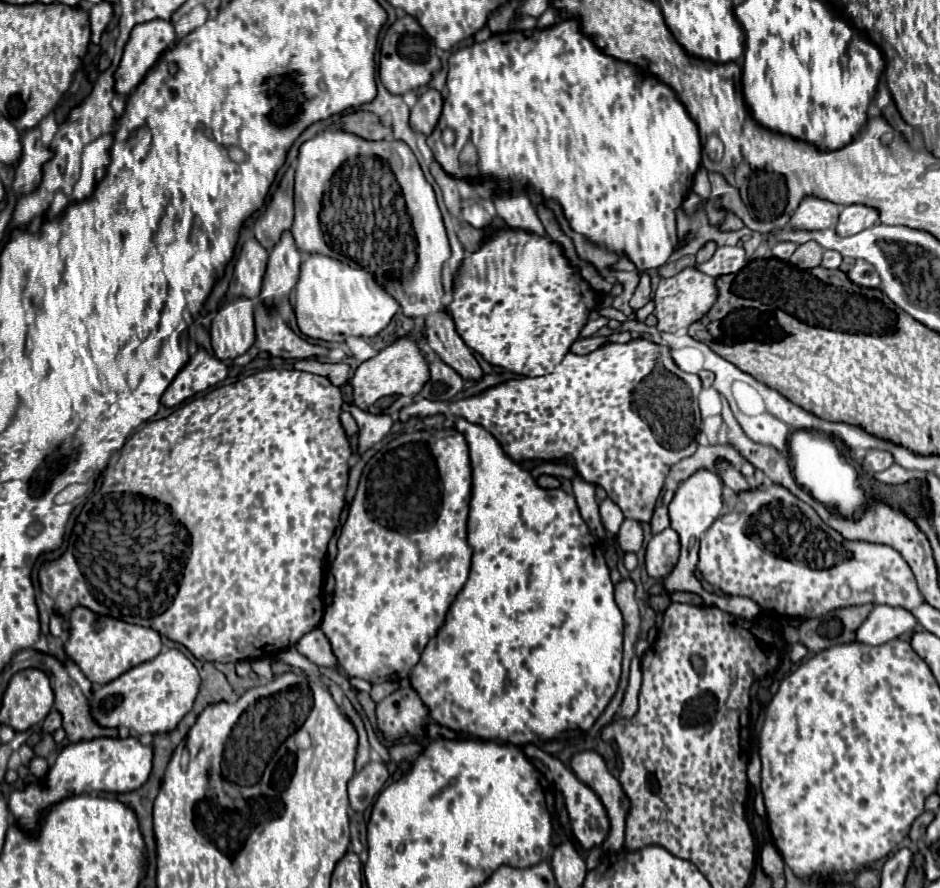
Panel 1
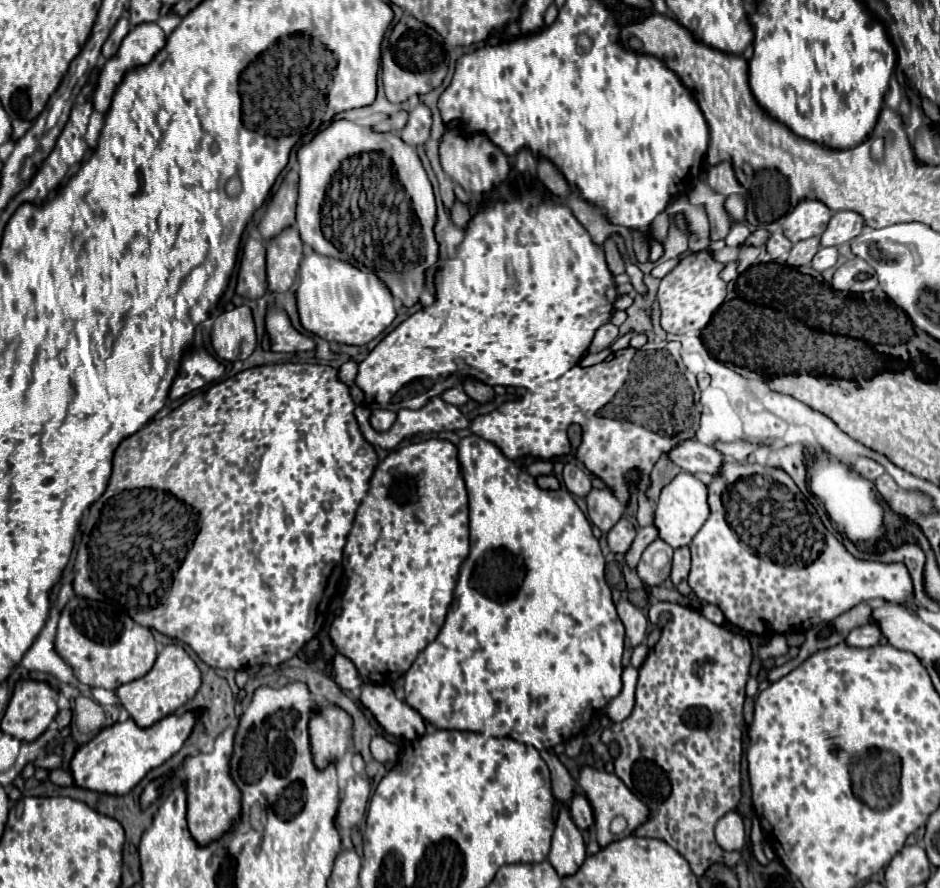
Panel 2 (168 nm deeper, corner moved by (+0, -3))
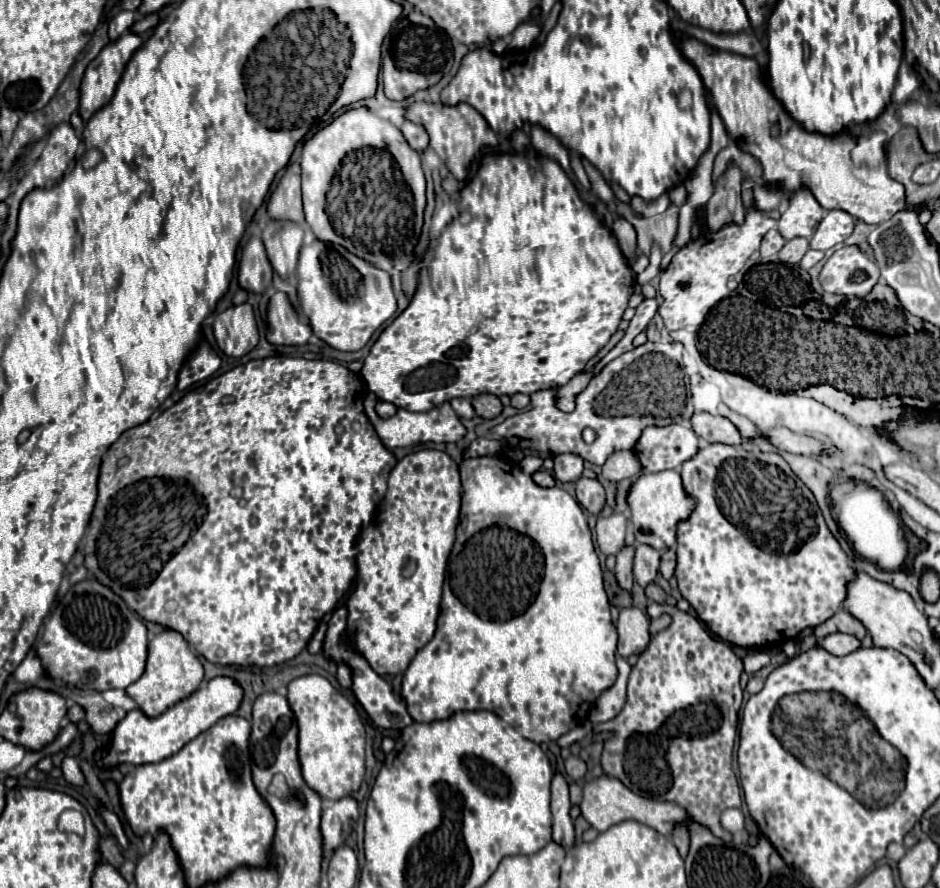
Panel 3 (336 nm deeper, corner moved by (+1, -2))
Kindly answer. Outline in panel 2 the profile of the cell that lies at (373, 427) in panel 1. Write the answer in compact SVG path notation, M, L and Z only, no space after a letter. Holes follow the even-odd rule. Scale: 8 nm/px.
M376 409L372 411L372 417L370 417L370 423L376 431L386 431L390 429L390 425L396 421L396 413L394 411L386 411L386 409Z

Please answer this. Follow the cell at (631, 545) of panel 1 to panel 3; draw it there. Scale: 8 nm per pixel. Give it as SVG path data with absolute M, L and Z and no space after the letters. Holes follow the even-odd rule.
M611 514L609 518L597 518L597 544L599 550L609 554L617 554L625 544L625 532L627 532L629 520L623 514Z

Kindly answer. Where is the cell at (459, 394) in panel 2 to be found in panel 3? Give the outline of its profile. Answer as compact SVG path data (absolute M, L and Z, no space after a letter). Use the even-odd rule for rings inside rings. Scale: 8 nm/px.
M453 398L451 406L463 418L473 418L475 416L475 410L473 410L473 406L471 406L471 402L467 398Z

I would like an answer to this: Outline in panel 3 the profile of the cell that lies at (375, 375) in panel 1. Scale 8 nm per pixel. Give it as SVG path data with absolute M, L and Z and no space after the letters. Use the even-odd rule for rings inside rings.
M505 154L505 156L485 156L475 178L465 186L467 190L467 210L471 214L469 224L459 224L455 218L439 236L439 244L435 248L435 258L429 264L427 270L421 270L419 278L419 288L409 304L409 308L399 314L377 338L377 342L371 346L369 356L363 362L361 376L363 380L367 378L367 388L383 402L391 402L397 408L405 408L409 412L427 412L435 408L437 404L451 400L451 398L473 398L477 394L489 392L495 396L507 394L513 396L517 392L523 394L533 394L537 390L545 388L561 388L567 384L577 372L585 368L585 364L607 344L607 340L615 334L621 316L627 308L627 300L633 294L635 286L635 274L629 268L627 260L623 258L619 244L609 228L599 224L597 216L593 214L591 206L587 206L563 168L551 160L551 158L525 158L525 156L515 156L515 154Z

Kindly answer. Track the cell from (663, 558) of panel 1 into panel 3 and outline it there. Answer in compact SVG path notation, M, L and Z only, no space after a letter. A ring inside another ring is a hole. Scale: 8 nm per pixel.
M639 544L635 550L635 562L633 562L633 574L635 580L645 588L651 584L659 572L659 560L661 552L655 548L649 548L649 544Z

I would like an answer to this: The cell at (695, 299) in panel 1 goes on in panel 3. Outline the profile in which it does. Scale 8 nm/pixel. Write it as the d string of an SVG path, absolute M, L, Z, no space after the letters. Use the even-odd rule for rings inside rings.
M743 182L743 202L747 208L745 222L741 226L727 224L719 232L701 234L697 240L691 240L687 246L683 246L671 260L671 264L661 272L659 282L659 294L663 296L663 304L659 306L659 314L665 322L665 328L679 330L685 326L701 326L707 312L723 298L729 296L727 280L729 276L737 274L741 266L747 262L747 258L759 250L759 244L763 236L777 226L773 218L767 218L763 212L753 210L753 196L751 196L751 182Z

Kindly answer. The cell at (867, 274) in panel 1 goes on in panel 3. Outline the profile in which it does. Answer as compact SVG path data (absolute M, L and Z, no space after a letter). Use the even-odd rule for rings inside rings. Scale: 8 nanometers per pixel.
M843 246L841 250L837 250L827 260L827 264L823 266L823 270L819 274L819 280L823 284L823 290L829 292L829 294L837 294L837 296L865 296L877 284L879 268L857 246Z

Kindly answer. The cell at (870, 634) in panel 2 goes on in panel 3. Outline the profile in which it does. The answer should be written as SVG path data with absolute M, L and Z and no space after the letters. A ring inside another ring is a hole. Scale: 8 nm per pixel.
M837 632L837 634L829 634L829 636L821 642L821 646L823 646L827 652L835 654L835 656L845 656L845 654L855 652L857 648L861 648L861 640L857 640L855 636Z

